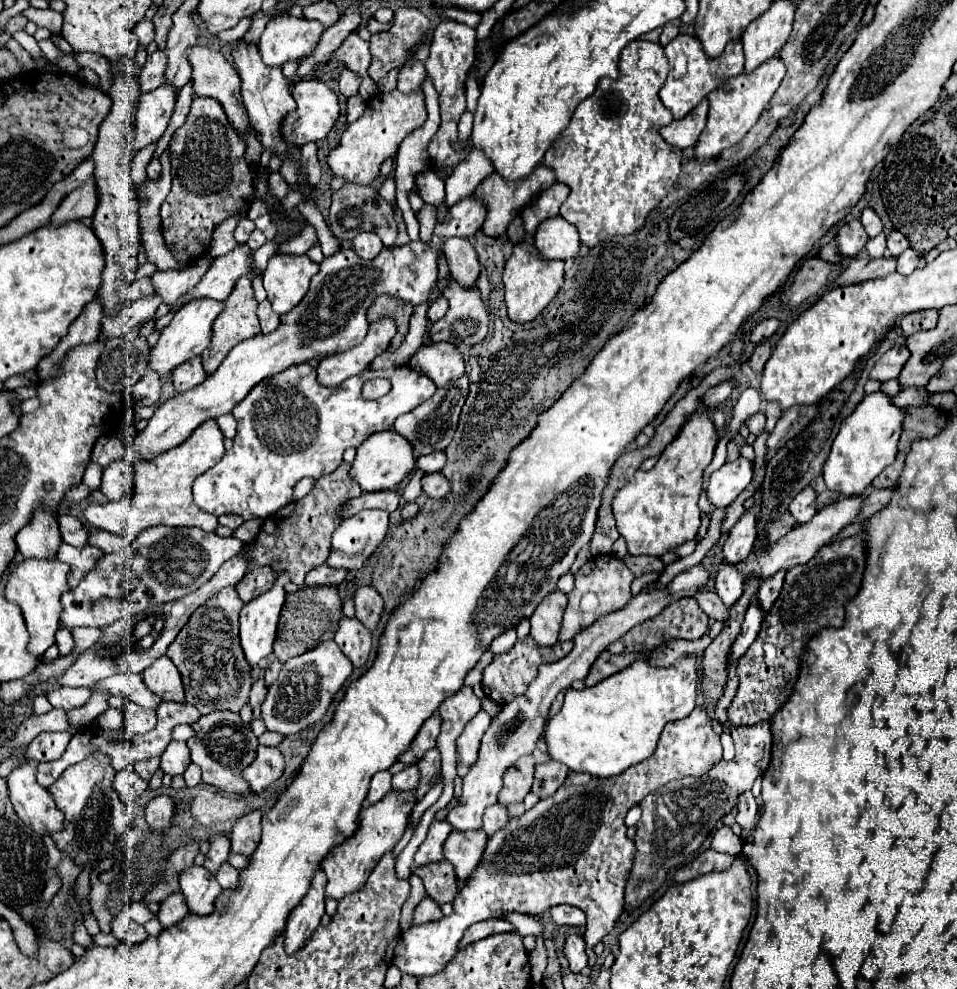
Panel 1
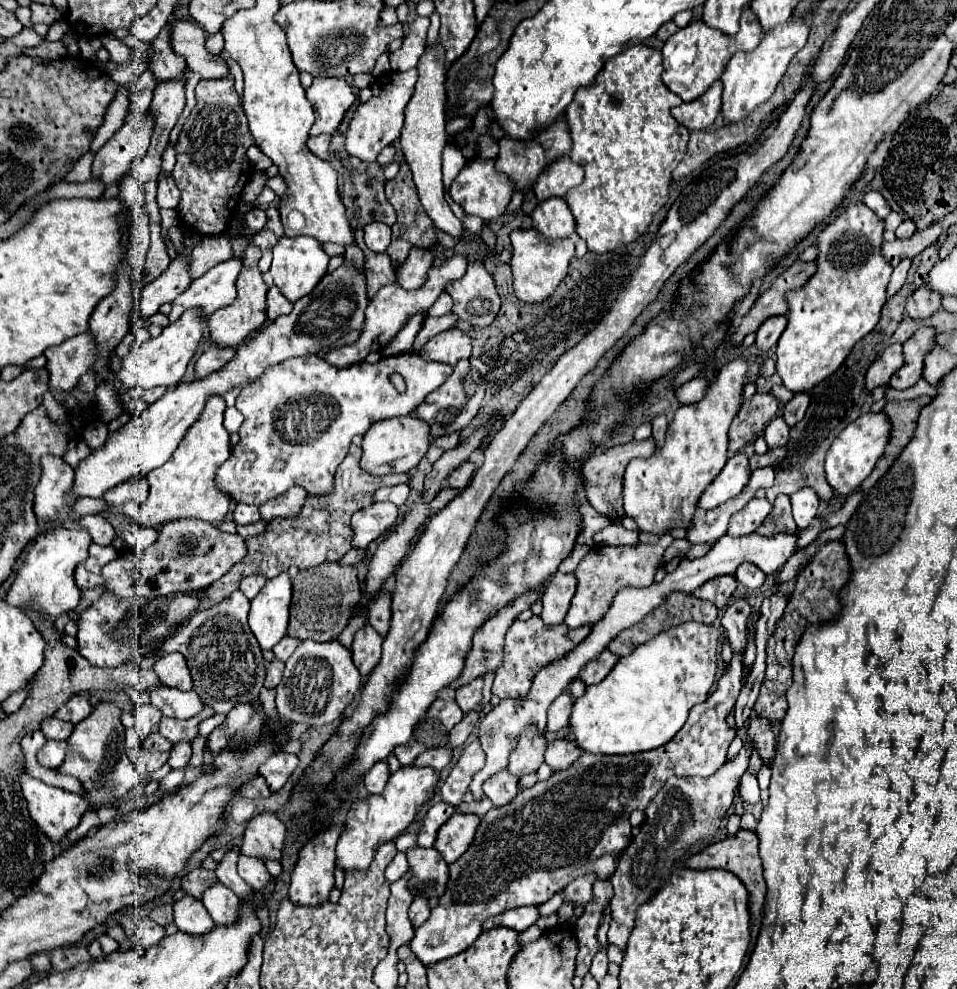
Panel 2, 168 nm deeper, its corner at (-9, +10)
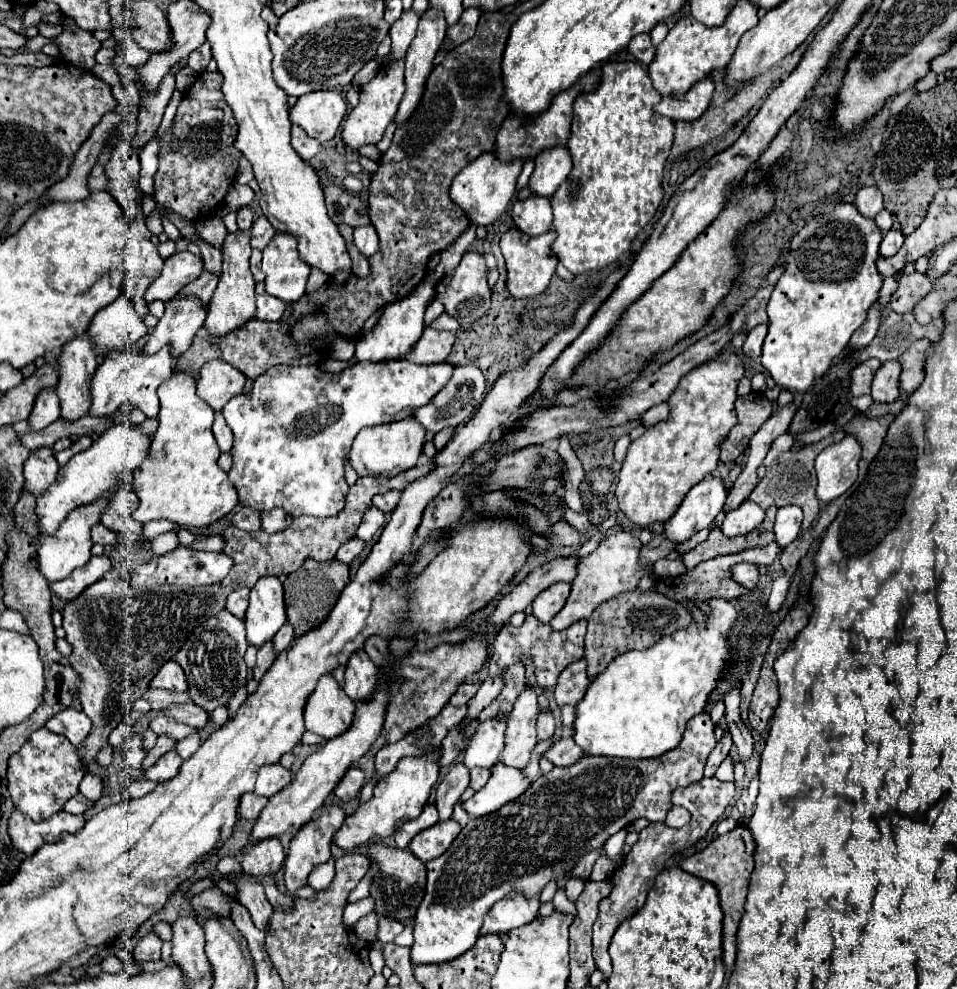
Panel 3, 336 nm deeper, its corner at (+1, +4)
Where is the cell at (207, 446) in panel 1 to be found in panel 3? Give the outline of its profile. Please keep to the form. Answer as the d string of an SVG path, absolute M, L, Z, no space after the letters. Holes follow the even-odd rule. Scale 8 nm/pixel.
M174 372L172 380L166 380L158 388L160 396L160 426L156 434L152 436L150 446L150 458L144 460L144 464L132 474L134 492L140 498L140 506L134 512L134 518L138 522L150 522L156 518L166 518L182 528L204 528L214 524L216 520L224 518L236 504L238 496L234 486L230 484L226 472L222 472L216 464L220 456L220 448L212 434L212 422L214 422L214 410L196 394L196 382L182 372Z

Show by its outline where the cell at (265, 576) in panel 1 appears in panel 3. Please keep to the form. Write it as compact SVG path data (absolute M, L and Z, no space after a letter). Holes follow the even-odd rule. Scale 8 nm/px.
M236 588L226 602L226 608L236 616L236 618L244 618L246 608L248 608L248 592L250 588Z

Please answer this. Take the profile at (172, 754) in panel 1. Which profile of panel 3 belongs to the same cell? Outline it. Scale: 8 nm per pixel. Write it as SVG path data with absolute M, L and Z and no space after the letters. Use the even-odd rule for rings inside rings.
M170 750L168 754L164 754L152 768L148 768L144 772L144 776L148 780L156 780L156 782L164 782L164 780L170 780L178 774L178 768L182 764L182 758L178 756L176 750Z

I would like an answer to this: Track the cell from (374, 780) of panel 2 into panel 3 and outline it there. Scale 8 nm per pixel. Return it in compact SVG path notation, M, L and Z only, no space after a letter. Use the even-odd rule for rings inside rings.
M350 768L350 772L344 774L344 778L340 780L340 784L334 788L334 794L342 800L342 802L350 802L356 800L362 786L364 786L366 778L364 772L360 768Z

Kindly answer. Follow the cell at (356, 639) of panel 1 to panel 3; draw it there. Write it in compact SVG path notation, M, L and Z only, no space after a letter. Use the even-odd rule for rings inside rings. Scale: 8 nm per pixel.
M356 650L346 664L344 692L352 700L366 700L376 686L378 668L364 650Z

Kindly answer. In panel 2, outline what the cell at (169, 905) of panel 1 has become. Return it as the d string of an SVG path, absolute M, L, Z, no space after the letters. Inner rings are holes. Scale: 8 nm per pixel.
M186 894L182 900L174 902L174 924L180 932L202 936L214 928L214 920L210 918L204 904L190 894Z

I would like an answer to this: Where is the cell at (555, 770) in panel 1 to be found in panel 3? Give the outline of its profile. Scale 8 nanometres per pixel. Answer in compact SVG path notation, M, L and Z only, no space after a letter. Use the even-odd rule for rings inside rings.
M560 738L542 754L542 758L550 760L554 766L572 766L582 758L582 754L584 752L576 748L576 742L572 738Z

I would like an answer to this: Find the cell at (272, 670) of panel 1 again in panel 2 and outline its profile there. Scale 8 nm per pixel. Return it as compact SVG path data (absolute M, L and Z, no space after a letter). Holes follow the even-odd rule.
M286 636L286 638L282 638L282 642L278 642L278 646L274 646L274 656L278 658L278 660L282 660L282 662L286 662L288 658L290 658L290 654L296 650L296 646L300 644L300 640L298 638L290 638L290 636Z

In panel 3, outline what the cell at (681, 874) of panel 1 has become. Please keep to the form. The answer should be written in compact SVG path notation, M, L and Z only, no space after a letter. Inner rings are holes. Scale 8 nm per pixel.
M738 826L732 832L716 838L702 852L686 858L680 864L682 870L716 884L716 888L722 892L720 902L724 908L724 964L726 964L728 972L734 968L734 960L736 960L736 932L738 932L738 924L744 916L744 902L746 902L746 894L748 894L750 874L754 870L752 856L754 856L754 840L750 836L750 830L746 826Z

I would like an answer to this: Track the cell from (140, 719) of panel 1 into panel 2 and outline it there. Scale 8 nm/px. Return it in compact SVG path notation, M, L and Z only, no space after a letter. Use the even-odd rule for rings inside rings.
M144 704L144 706L136 706L134 718L136 718L134 732L140 740L144 740L150 732L154 732L158 728L158 724L162 720L162 714L158 714L158 710L154 710L152 704Z

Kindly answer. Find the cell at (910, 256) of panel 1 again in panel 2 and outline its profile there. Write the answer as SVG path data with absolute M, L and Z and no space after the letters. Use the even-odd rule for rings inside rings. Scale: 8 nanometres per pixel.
M902 260L902 262L894 268L892 278L890 278L890 284L888 284L888 298L892 298L892 296L904 286L904 282L906 282L906 272L908 272L910 264L912 264L912 260Z

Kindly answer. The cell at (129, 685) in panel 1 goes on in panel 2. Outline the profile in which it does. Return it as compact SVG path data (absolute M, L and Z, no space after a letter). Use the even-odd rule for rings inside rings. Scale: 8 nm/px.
M160 686L152 690L150 698L152 698L152 706L156 706L162 712L162 716L172 716L178 720L192 718L204 706L204 702L198 698L194 690L182 692L178 688L168 688L168 686Z

